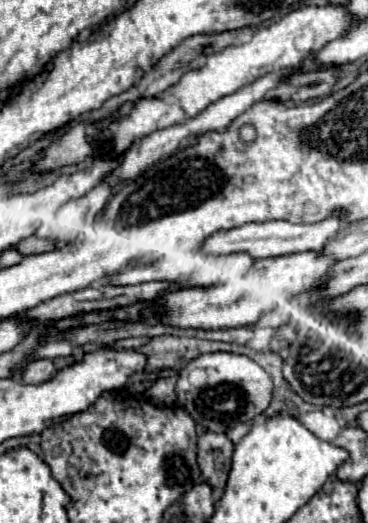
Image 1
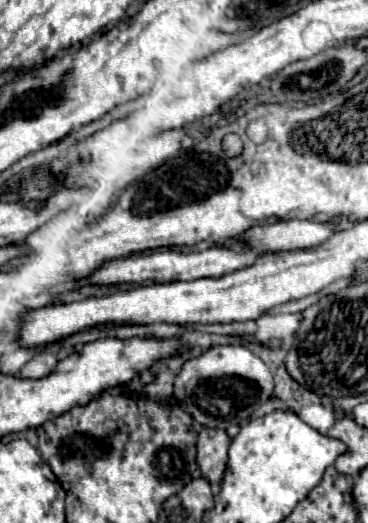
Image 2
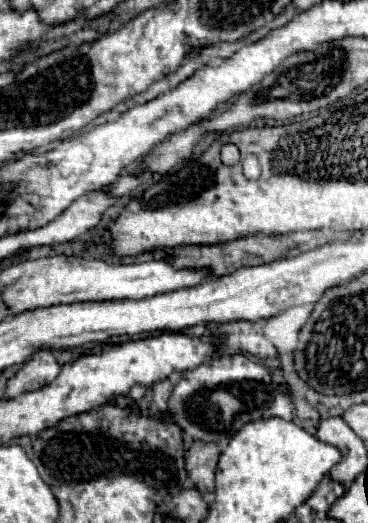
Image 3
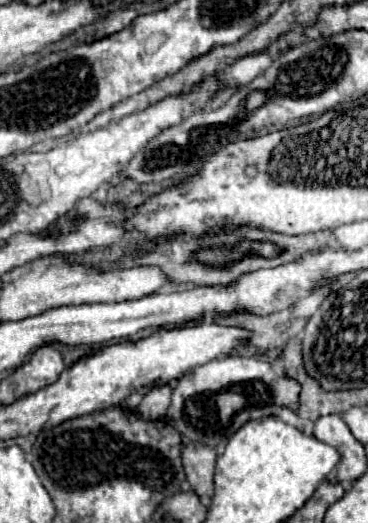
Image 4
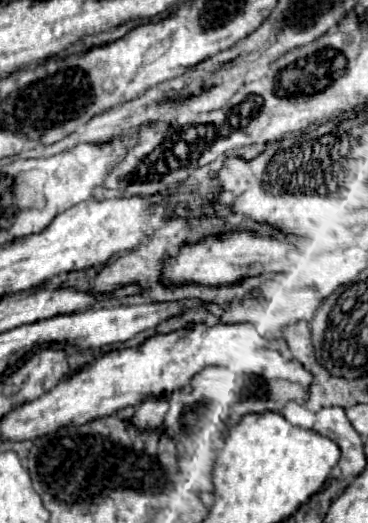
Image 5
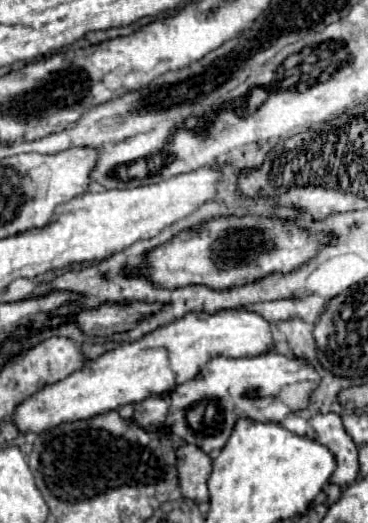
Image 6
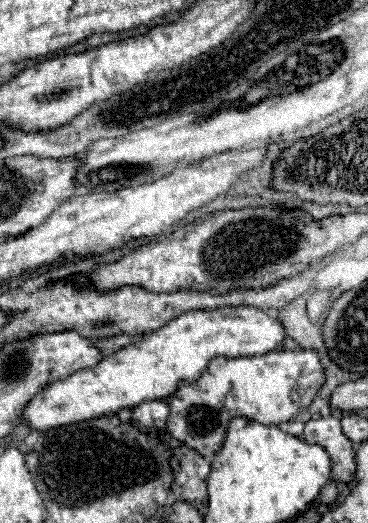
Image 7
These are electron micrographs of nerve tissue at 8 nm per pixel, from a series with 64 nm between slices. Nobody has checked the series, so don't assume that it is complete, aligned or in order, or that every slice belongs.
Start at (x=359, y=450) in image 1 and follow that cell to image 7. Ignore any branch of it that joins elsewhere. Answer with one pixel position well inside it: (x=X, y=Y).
(x=326, y=431)

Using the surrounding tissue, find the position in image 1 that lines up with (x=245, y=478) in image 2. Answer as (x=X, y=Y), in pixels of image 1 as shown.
(x=246, y=486)

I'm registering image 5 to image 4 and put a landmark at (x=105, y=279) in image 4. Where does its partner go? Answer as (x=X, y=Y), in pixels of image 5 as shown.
(x=102, y=285)

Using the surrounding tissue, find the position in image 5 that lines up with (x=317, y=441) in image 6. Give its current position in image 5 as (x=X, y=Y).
(x=320, y=435)

